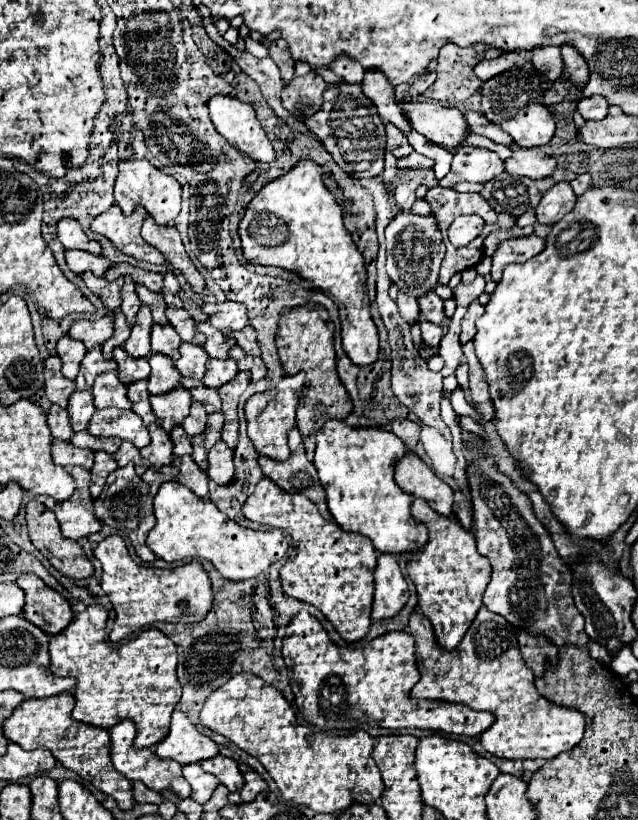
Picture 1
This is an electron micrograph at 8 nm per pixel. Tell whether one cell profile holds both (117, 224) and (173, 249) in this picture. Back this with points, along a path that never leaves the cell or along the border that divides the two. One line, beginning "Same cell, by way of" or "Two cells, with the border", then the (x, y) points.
Two cells, with the border (148, 215), (141, 228), (141, 236), (145, 239), (145, 242), (148, 242), (151, 246), (157, 248), (159, 252), (163, 253), (166, 262)

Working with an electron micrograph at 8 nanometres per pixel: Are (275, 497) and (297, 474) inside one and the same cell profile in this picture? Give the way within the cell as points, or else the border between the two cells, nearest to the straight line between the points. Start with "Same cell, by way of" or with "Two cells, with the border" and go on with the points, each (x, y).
Two cells, with the border (264, 477), (273, 480), (285, 492), (307, 496), (311, 502), (317, 505), (318, 511), (325, 520), (333, 521)

